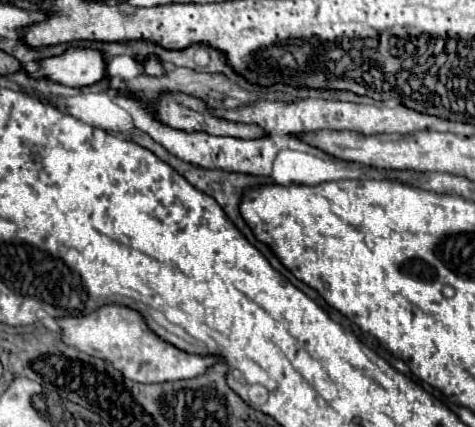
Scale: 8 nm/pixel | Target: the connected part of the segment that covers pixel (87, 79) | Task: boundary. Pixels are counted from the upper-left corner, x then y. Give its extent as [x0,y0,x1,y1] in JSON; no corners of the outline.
[30,49,104,87]

